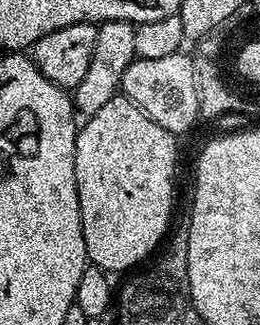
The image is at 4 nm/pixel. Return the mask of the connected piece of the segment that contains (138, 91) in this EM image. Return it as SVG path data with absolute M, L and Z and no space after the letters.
M180 50L163 58L134 58L121 79L123 95L135 102L135 106L139 106L139 110L146 112L152 120L159 122L163 130L178 138L191 131L199 123L201 115L194 57L184 54Z

